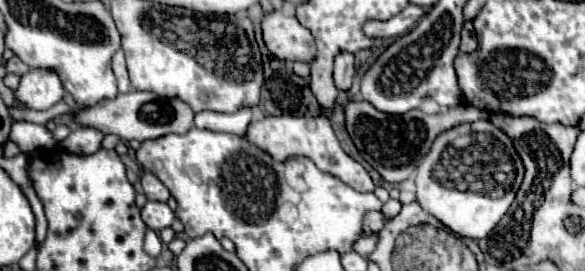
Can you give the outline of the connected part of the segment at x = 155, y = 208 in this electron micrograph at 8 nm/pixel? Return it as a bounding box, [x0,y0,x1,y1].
[142,202,174,230]

